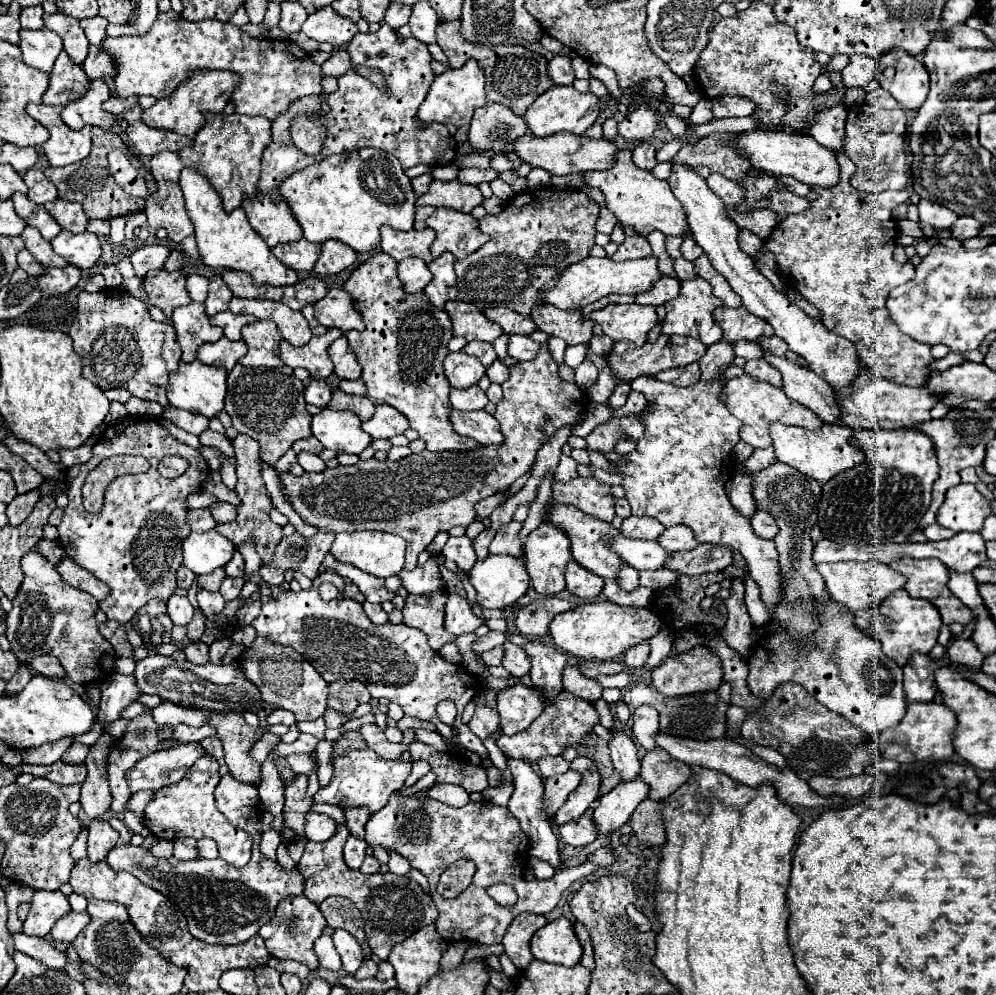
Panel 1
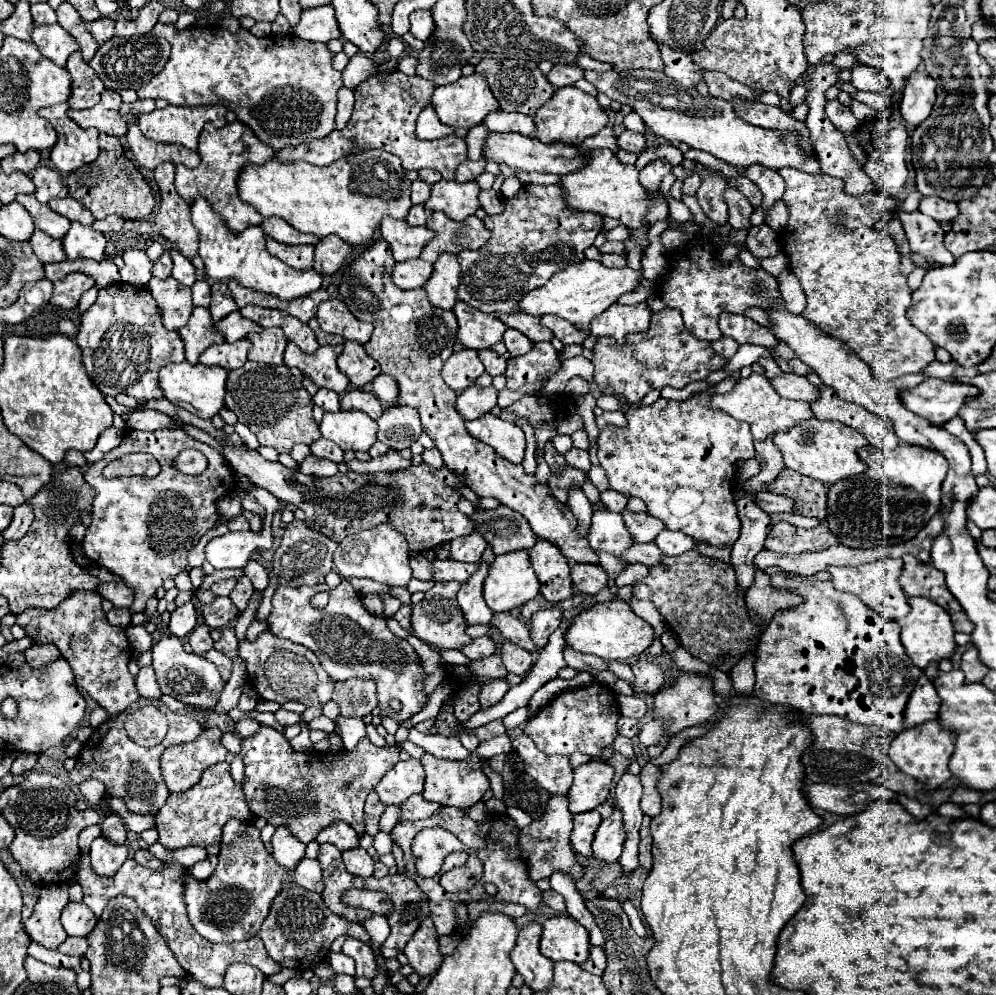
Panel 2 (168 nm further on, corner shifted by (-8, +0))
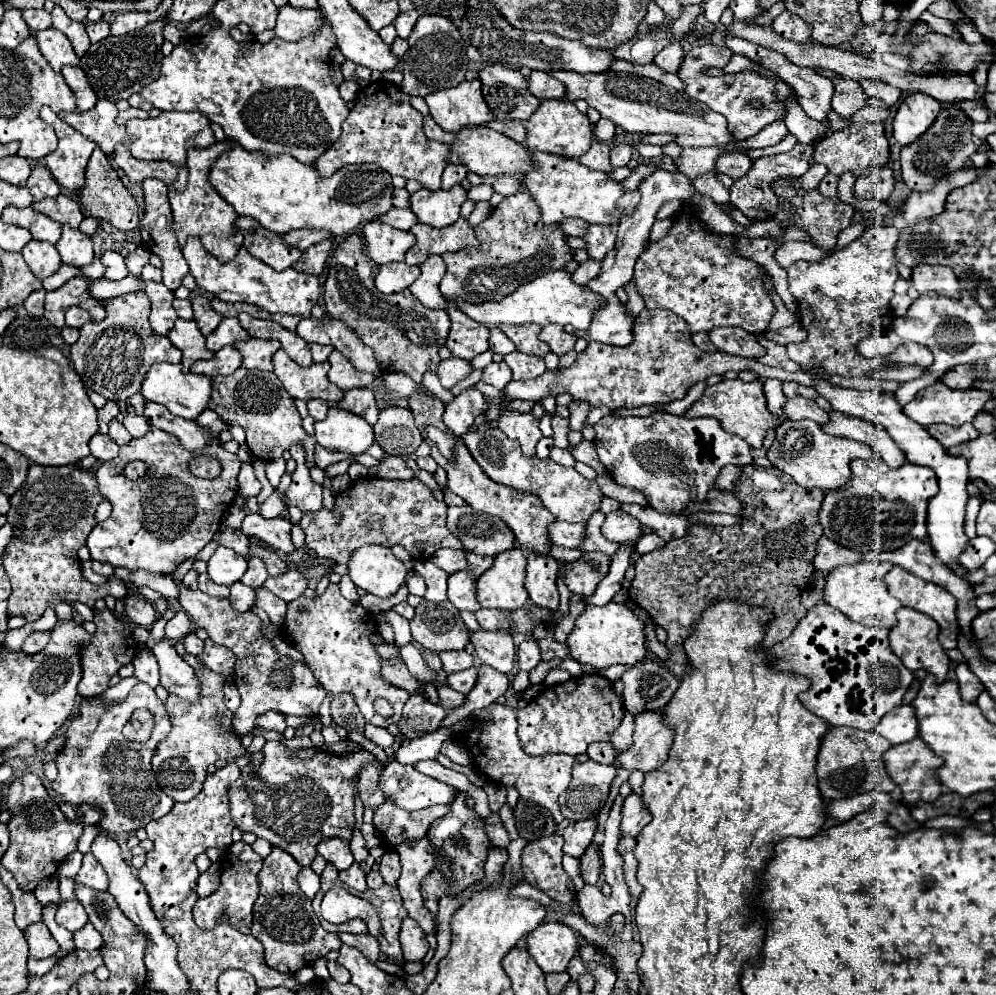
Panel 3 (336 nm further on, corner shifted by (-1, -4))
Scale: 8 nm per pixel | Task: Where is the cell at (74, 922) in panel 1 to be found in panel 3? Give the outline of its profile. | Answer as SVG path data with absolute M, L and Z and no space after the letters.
M65 900L59 904L55 920L59 926L67 928L69 932L77 932L87 924L87 912L77 900Z

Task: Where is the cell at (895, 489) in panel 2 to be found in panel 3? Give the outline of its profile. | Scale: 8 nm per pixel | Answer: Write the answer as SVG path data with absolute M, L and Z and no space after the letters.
M853 460L851 462L851 480L837 488L825 492L821 508L823 532L829 540L857 550L857 552L889 552L905 546L909 540L927 542L927 504L937 494L937 476L931 468L921 468L915 464L903 464L901 468L889 468L883 460Z

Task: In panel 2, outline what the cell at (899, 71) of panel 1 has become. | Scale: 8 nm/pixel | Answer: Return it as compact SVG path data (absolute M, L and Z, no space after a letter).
M922 70L908 76L900 96L900 114L910 126L918 126L930 116L936 100L936 82Z

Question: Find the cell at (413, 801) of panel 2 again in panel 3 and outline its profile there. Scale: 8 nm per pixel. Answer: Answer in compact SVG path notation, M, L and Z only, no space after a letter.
M385 800L375 808L373 826L385 840L383 844L389 850L397 850L399 844L413 846L417 840L421 840L427 834L431 822L445 816L449 810L449 806L431 806L425 810L407 812L403 808L397 808L397 804L393 804L391 800Z

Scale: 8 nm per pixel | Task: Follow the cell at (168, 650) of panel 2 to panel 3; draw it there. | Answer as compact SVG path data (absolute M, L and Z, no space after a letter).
M167 640L157 642L153 648L153 654L159 662L159 672L161 672L161 686L169 693L196 702L200 698L201 684L195 678L193 668L181 660L181 656L175 652L173 644Z

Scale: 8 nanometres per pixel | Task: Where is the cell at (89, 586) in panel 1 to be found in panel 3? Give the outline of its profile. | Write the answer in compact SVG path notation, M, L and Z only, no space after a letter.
M131 594L125 598L125 614L137 626L151 626L159 618L155 606L137 594Z

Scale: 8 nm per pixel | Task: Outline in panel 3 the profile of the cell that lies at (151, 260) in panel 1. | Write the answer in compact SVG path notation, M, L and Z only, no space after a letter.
M105 252L103 256L101 256L101 262L103 262L103 266L105 266L105 278L107 280L121 280L121 278L125 278L129 272L127 272L127 266L125 266L125 260L123 260L123 256L121 254L117 254L117 252Z

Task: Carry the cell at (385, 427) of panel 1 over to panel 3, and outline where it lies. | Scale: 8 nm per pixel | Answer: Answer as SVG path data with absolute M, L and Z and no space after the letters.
M389 406L381 410L373 430L377 444L391 456L409 456L423 442L423 436L415 426L409 408Z

